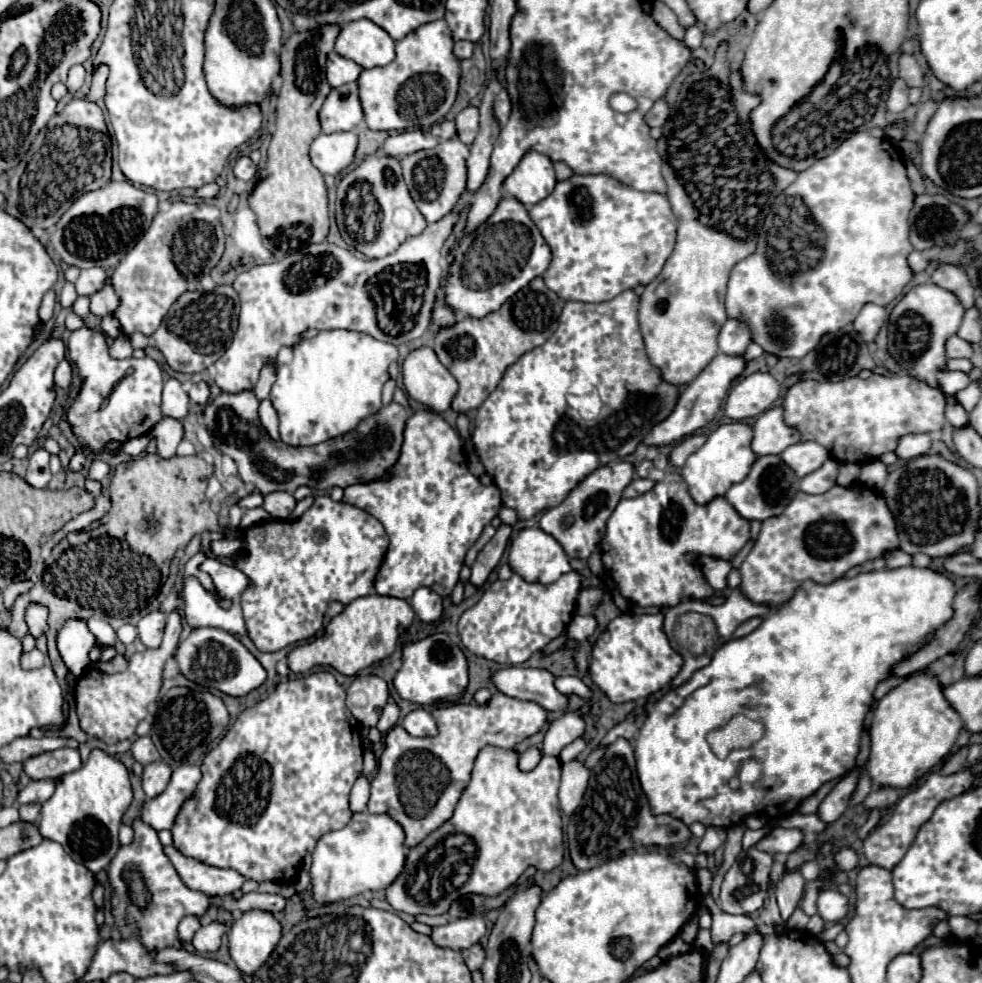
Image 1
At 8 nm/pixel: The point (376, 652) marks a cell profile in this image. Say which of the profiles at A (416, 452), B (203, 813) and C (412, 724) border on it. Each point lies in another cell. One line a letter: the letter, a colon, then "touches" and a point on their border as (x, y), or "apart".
A: touches (391, 596)
B: touches (304, 674)
C: apart

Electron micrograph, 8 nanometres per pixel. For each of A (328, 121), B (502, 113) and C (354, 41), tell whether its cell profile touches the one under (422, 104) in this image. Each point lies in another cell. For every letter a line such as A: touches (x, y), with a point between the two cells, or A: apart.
A: touches (360, 102)
B: apart
C: touches (385, 64)

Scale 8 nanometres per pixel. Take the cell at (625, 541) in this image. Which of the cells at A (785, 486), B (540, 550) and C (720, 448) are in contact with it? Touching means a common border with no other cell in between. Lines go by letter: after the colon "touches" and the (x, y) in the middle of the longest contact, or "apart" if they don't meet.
A: touches (736, 509)
B: apart
C: touches (690, 493)

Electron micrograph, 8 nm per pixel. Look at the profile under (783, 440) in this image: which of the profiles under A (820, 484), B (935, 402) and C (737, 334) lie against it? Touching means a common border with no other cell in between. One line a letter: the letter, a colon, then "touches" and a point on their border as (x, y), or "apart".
A: apart
B: touches (787, 424)
C: apart

